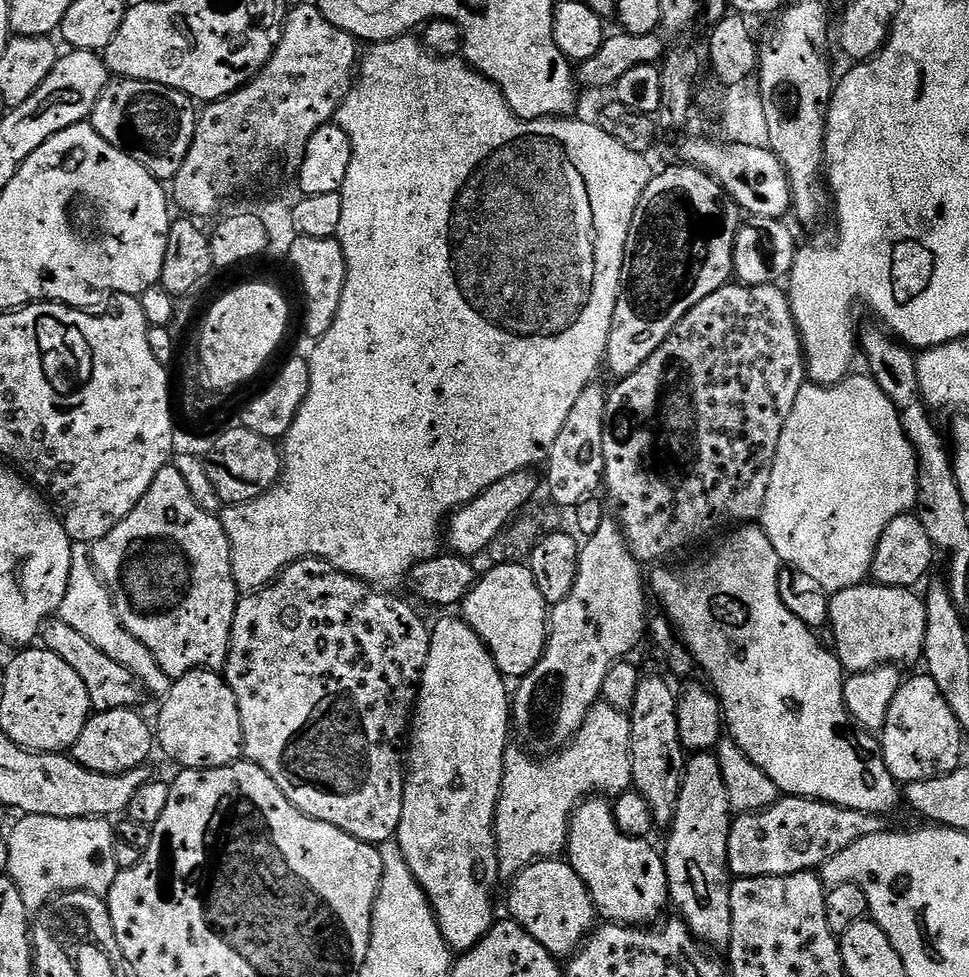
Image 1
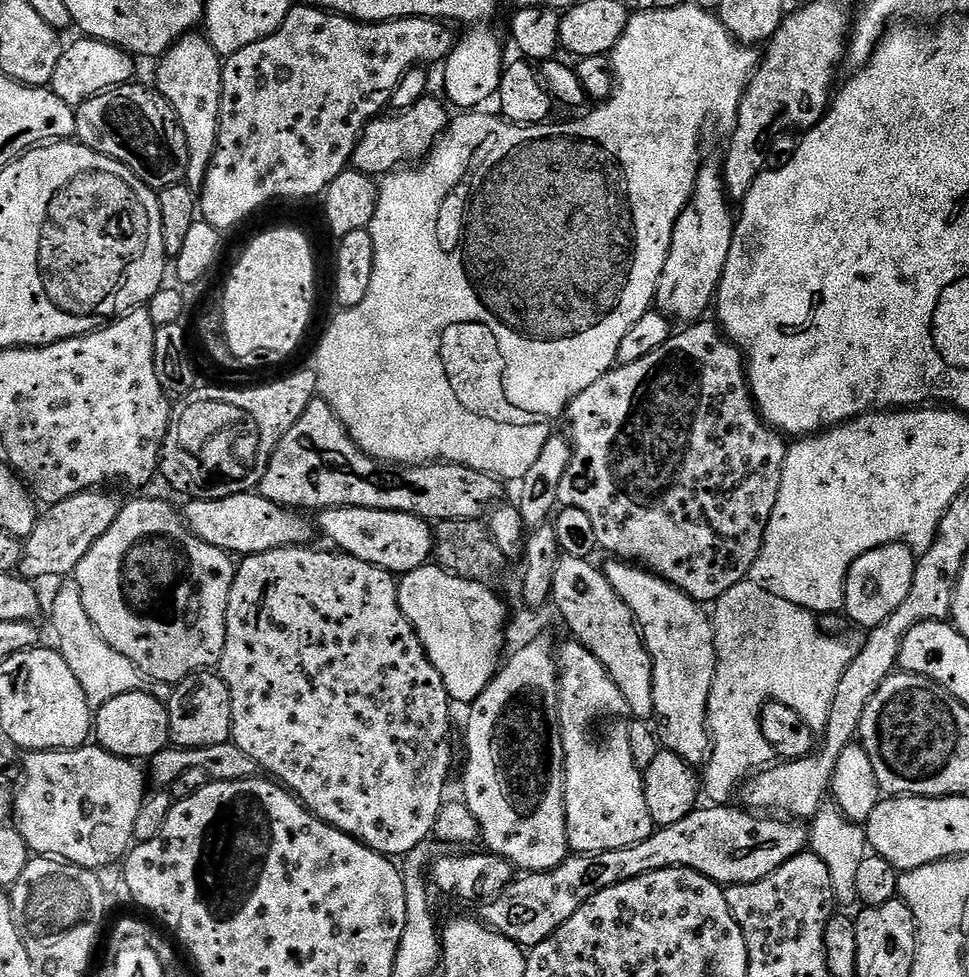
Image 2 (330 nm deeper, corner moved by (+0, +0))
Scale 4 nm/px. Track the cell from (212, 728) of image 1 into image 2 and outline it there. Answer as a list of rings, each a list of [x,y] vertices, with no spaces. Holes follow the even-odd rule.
[[[212,670],[193,672],[175,685],[172,697],[166,701],[168,721],[170,722],[170,740],[178,748],[201,748],[202,746],[218,746],[229,743],[232,734],[232,703],[230,690],[224,685],[224,680]]]

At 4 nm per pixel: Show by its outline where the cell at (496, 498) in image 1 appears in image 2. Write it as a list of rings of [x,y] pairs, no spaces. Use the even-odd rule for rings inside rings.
[[[325,508],[319,513],[318,528],[324,531],[329,545],[347,556],[370,562],[393,574],[413,572],[434,556],[434,528],[421,516],[373,508]]]

